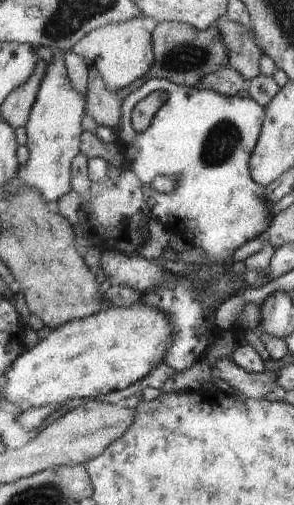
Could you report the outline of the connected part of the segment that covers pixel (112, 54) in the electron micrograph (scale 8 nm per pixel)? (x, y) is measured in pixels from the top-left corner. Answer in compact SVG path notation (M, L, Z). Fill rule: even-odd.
M141 16L106 24L88 32L71 50L82 56L90 69L95 67L100 72L109 90L122 89L133 81L138 82L153 66L152 34L145 28L145 23L146 19Z

